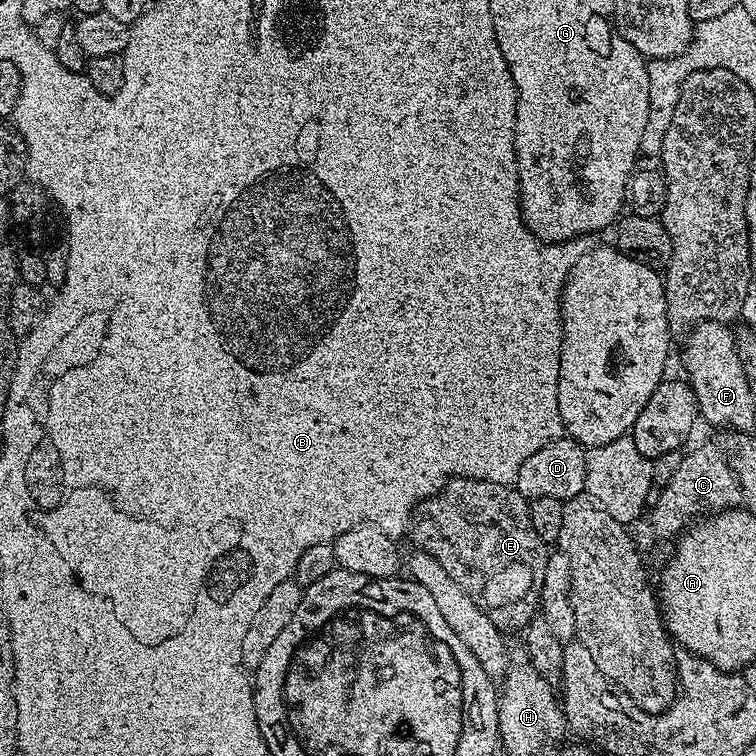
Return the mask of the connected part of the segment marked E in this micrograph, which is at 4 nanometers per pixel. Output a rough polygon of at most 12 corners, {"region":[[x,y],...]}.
{"region":[[465,476],[410,537],[502,630],[538,616],[529,501]]}

